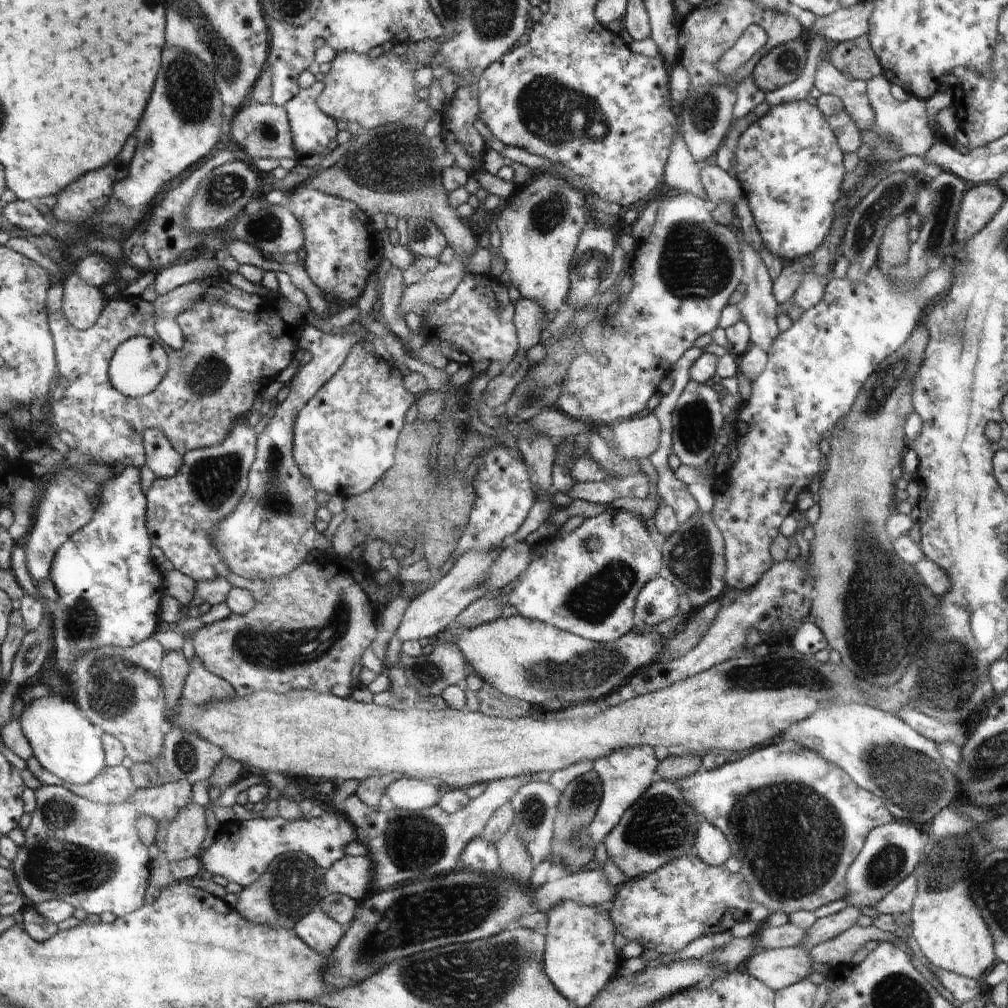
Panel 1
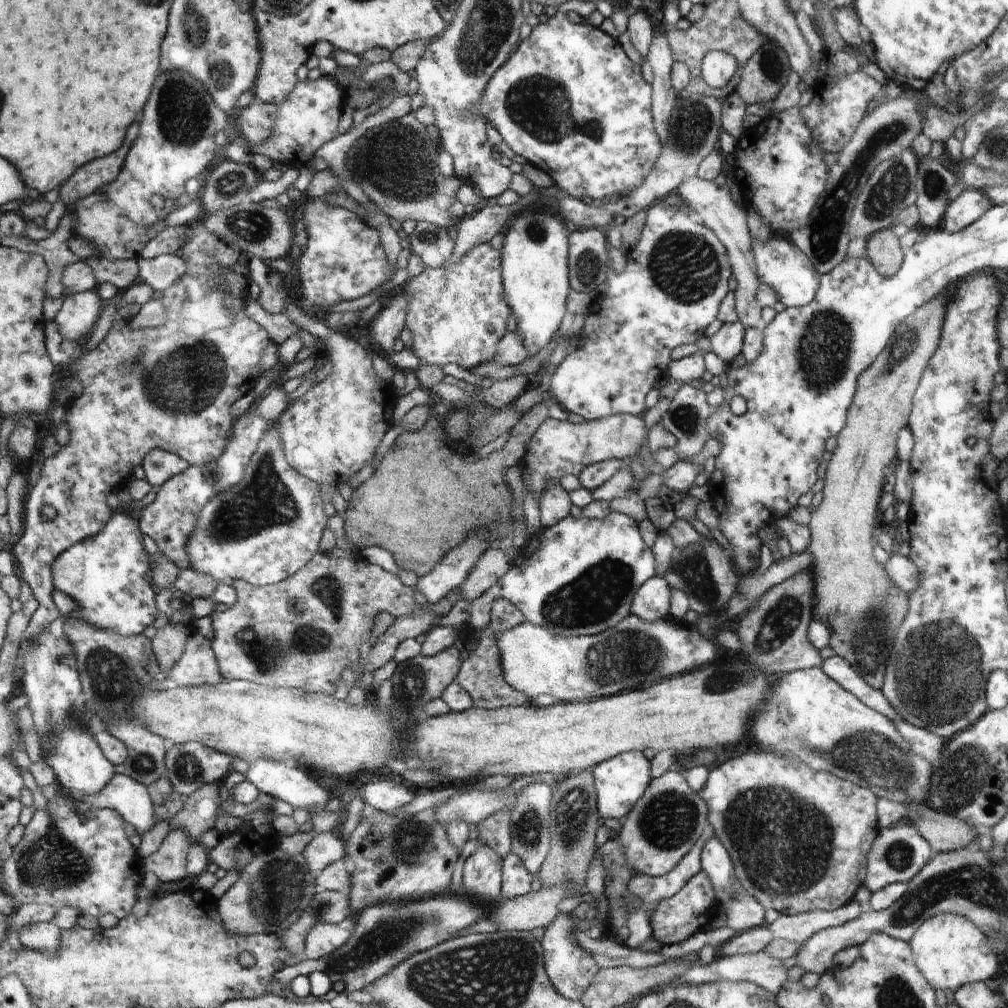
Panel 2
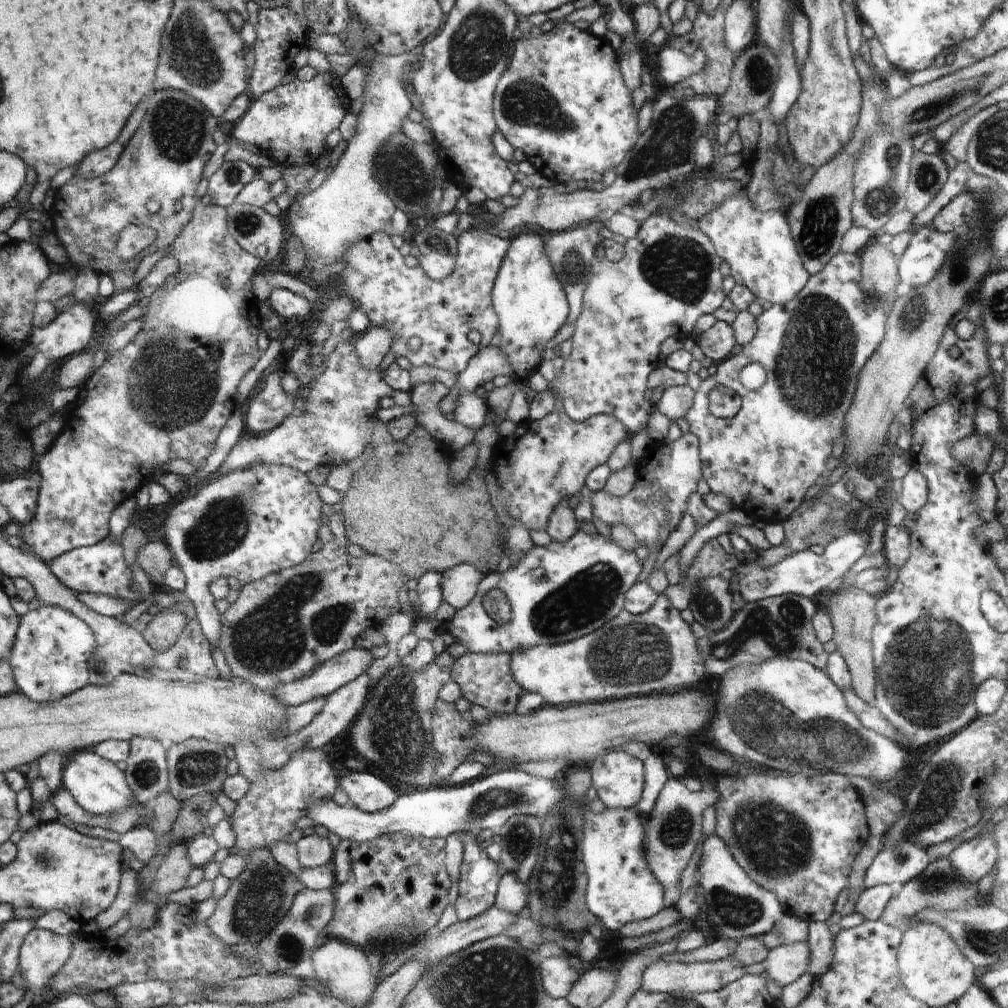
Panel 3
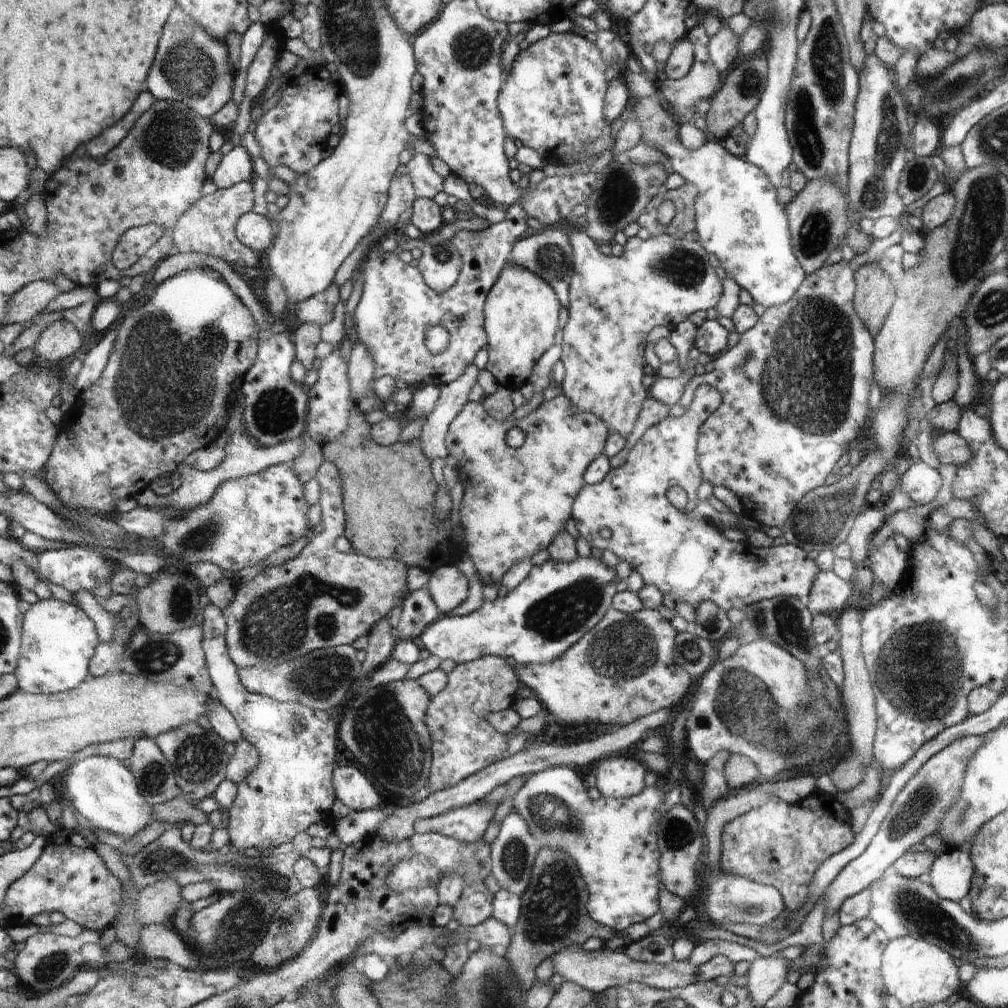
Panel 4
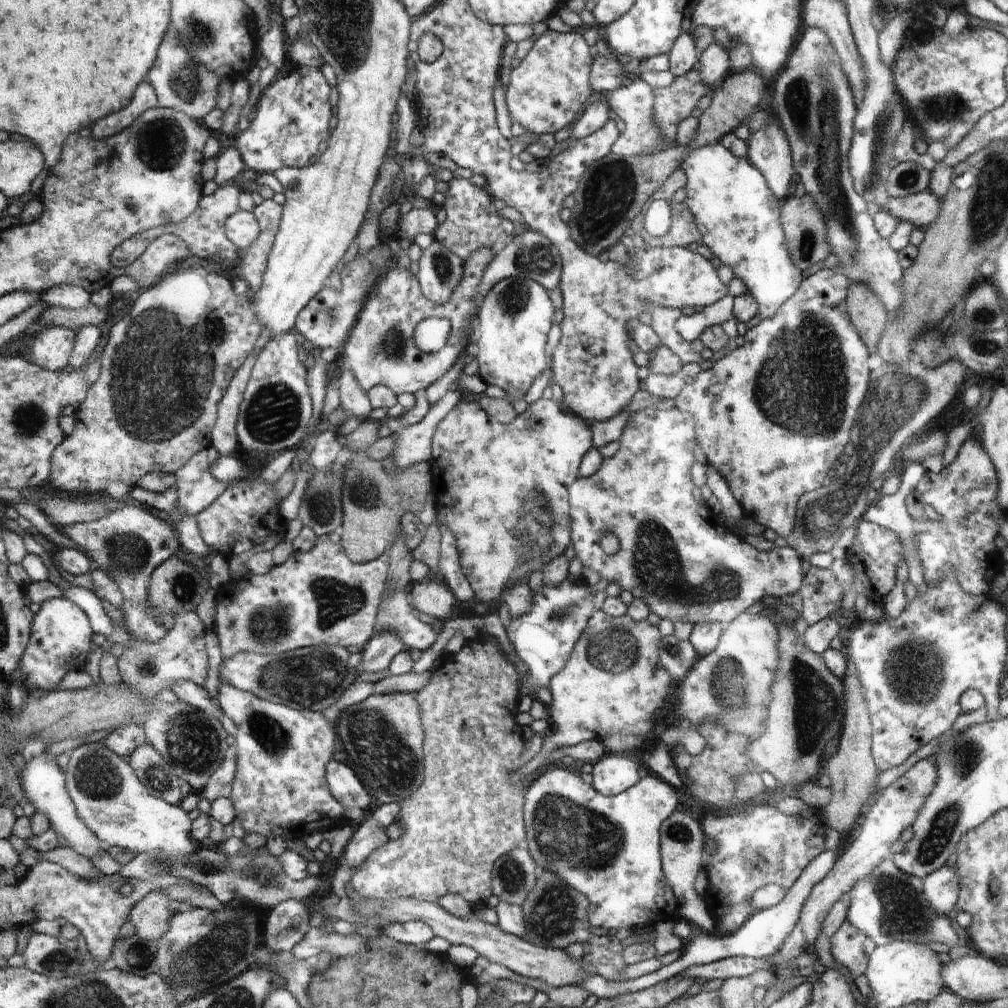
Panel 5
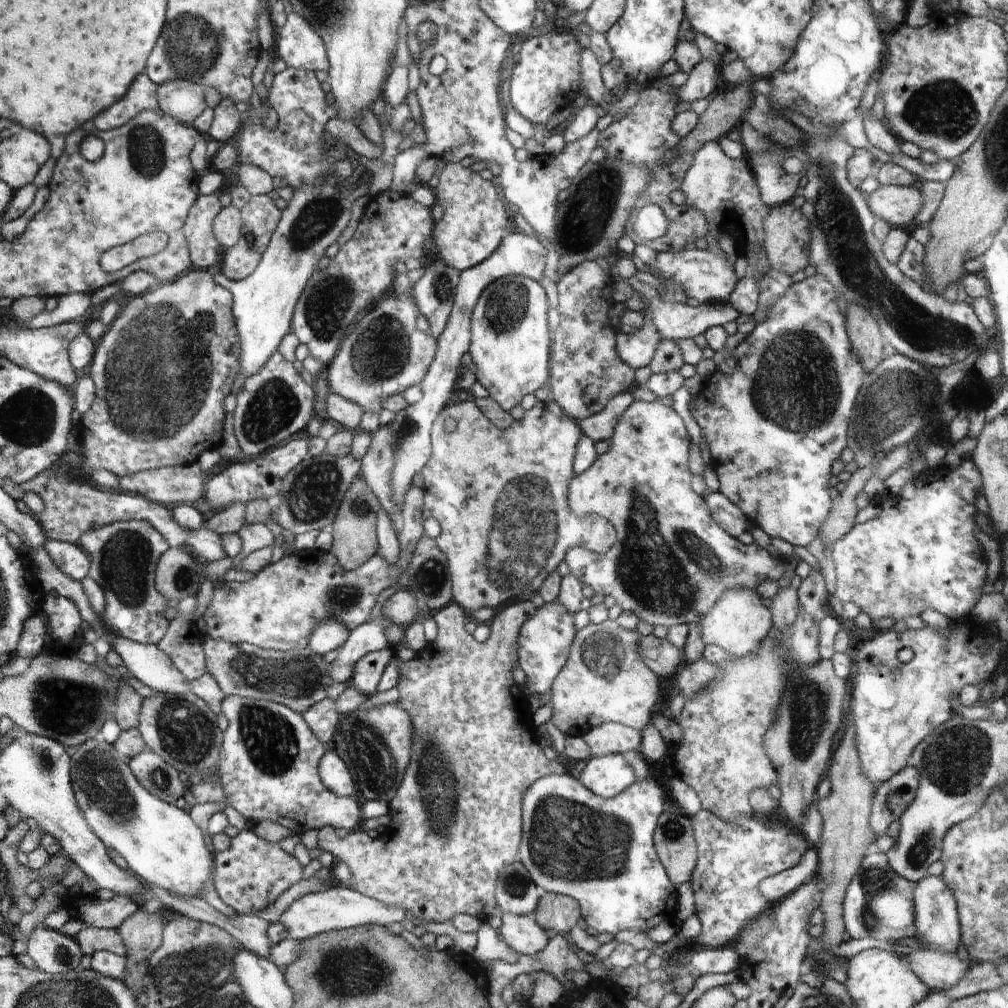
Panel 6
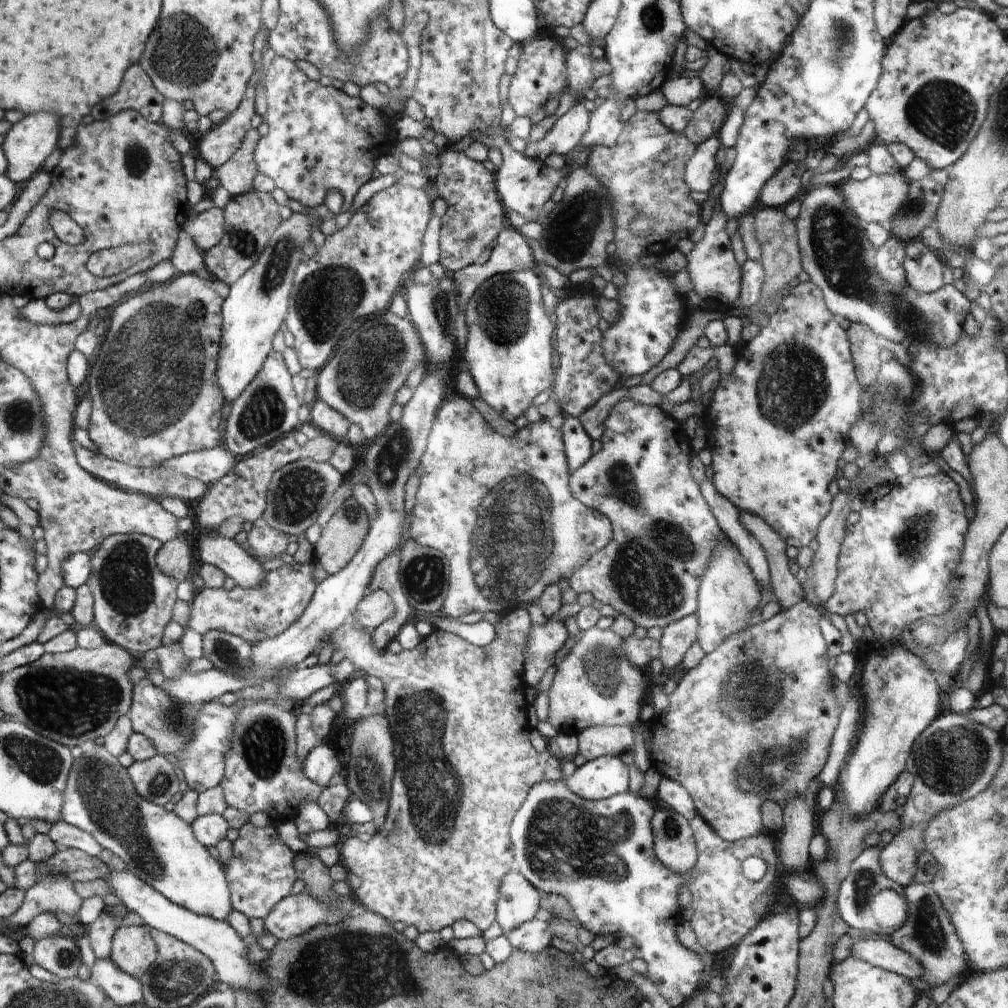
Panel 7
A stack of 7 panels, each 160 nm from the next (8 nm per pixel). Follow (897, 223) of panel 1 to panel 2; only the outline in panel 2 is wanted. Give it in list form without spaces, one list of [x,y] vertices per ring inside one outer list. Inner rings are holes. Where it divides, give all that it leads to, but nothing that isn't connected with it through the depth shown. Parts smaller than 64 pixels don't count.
[[[892,228],[875,232],[865,243],[866,259],[885,277],[891,277],[902,266],[904,249]]]

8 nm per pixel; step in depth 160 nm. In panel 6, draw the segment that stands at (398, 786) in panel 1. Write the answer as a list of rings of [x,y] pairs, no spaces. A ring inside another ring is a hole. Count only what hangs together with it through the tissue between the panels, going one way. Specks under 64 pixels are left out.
[[[334,750],[326,752],[320,761],[318,768],[321,781],[334,793],[340,796],[359,797],[359,792],[354,786],[350,772],[346,764]]]

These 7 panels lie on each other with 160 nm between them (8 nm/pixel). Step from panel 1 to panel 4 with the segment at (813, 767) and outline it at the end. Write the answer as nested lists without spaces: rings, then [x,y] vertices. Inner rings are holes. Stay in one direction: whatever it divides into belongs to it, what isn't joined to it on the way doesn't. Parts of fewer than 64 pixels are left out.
[[[820,792],[810,794],[804,804],[792,804],[768,795],[762,806],[726,824],[721,834],[719,864],[723,869],[731,875],[742,874],[777,888],[784,897],[785,908],[791,913],[798,913],[805,906],[809,884],[818,867],[833,854],[850,846],[855,836],[850,828],[848,810],[836,796]],[[740,850],[744,854],[740,854]]]

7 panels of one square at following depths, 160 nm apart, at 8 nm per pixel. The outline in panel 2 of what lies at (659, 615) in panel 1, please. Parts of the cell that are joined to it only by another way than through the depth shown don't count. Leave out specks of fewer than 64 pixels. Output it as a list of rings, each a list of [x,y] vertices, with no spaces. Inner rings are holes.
[[[653,576],[633,599],[633,613],[645,621],[657,621],[670,615],[671,586],[663,576]]]

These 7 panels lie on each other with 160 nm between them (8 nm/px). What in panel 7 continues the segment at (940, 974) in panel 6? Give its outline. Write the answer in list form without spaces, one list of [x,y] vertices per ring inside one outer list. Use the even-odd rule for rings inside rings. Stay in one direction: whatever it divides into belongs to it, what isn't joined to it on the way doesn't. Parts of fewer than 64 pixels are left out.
[[[886,938],[883,940],[856,939],[850,955],[856,956],[862,962],[900,974],[908,980],[922,978],[920,964],[910,954],[892,945]]]

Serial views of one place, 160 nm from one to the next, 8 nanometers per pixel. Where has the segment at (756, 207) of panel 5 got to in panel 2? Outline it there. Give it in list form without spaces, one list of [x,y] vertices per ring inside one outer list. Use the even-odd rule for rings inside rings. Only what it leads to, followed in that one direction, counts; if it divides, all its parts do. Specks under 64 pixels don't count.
[[[773,234],[771,240],[763,245],[754,241],[751,244],[757,264],[757,275],[761,283],[773,286],[779,301],[787,307],[803,307],[813,302],[821,286],[821,276],[813,261],[793,243],[790,237]]]

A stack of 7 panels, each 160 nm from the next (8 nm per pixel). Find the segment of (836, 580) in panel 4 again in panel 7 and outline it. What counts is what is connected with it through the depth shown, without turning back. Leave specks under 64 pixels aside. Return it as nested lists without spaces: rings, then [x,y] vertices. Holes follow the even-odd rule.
[[[803,599],[798,604],[794,604],[792,608],[782,610],[769,620],[761,619],[756,624],[750,624],[738,636],[730,636],[730,639],[724,640],[714,651],[706,653],[702,658],[702,662],[696,668],[688,670],[688,673],[684,674],[678,686],[668,696],[668,702],[670,702],[668,708],[670,710],[660,714],[654,720],[654,724],[650,726],[652,728],[650,730],[650,734],[652,734],[652,744],[650,744],[652,756],[650,758],[652,758],[654,768],[662,776],[676,780],[678,784],[682,784],[688,790],[690,798],[694,800],[696,810],[700,812],[700,816],[704,816],[705,821],[710,820],[710,828],[713,828],[714,832],[718,830],[718,836],[726,841],[734,842],[744,840],[748,836],[758,836],[758,810],[760,810],[760,804],[764,804],[766,800],[772,800],[781,807],[784,804],[785,807],[789,801],[798,800],[796,796],[800,796],[800,798],[806,796],[806,782],[816,778],[826,763],[841,710],[833,693],[834,684],[828,670],[828,662],[831,657],[828,655],[828,646],[826,646],[819,628],[820,620],[824,616],[825,613],[821,607],[811,606],[808,600]],[[768,656],[770,656],[770,660],[768,660]],[[746,756],[750,756],[748,762],[744,760]],[[752,756],[754,756],[754,760],[752,760]],[[754,778],[758,778],[758,780],[754,780]],[[756,786],[758,786],[758,790],[756,790]]]

